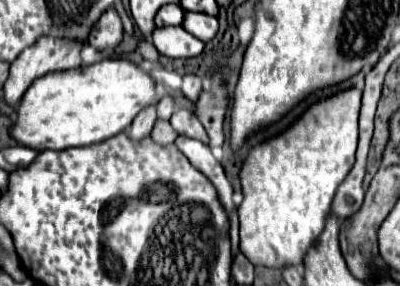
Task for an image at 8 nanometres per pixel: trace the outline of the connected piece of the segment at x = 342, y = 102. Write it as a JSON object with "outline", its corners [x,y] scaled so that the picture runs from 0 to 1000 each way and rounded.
{"outline":[[[883,308],[868,322],[848,322],[818,350],[783,364],[718,462],[638,510],[623,531],[603,587],[603,650],[613,692],[598,720],[598,867],[638,930],[673,930],[698,944],[718,930],[758,930],[763,888],[788,853],[813,797],[818,762],[828,755],[828,706],[848,643],[863,629],[878,580],[888,573],[898,371],[903,315]]]}

